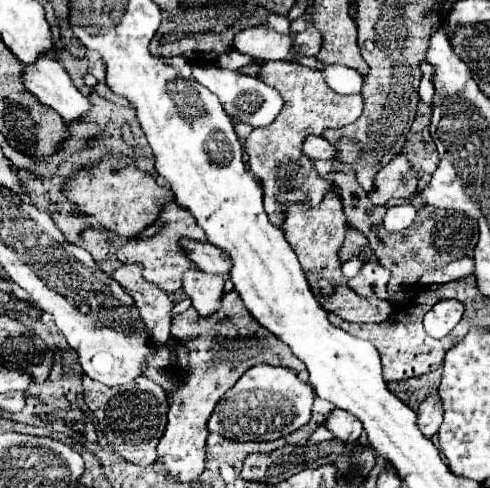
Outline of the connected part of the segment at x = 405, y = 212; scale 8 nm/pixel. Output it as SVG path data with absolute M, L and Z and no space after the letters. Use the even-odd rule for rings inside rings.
M402 204L402 206L392 206L388 208L386 212L386 218L384 218L384 226L388 230L404 230L410 220L414 218L416 214L416 208L410 206L410 204Z

